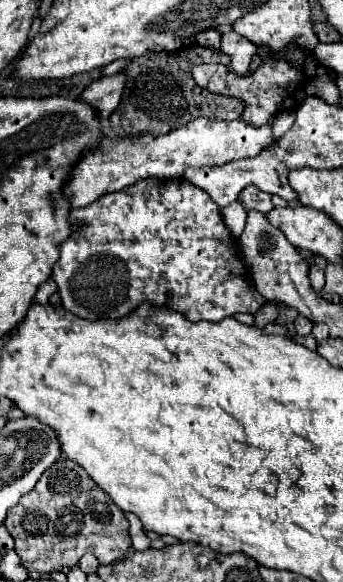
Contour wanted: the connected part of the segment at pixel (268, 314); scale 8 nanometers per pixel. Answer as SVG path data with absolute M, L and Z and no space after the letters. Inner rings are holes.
M268 301L256 315L256 327L264 327L266 323L272 323L272 321L276 321L276 317L278 317L278 303L276 301Z

